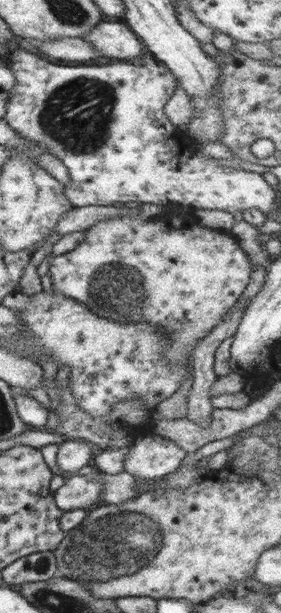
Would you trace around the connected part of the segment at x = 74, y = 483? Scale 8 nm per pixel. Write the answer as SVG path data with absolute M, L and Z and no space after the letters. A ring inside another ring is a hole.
M73 474L55 491L54 499L56 505L63 511L84 509L97 503L101 505L103 501L100 498L101 487L102 480L98 476L86 478Z

